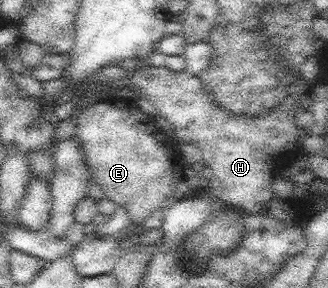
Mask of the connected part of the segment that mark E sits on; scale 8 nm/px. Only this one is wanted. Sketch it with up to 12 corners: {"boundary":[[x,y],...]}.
{"boundary":[[132,99],[79,116],[92,179],[135,227],[187,161]]}

